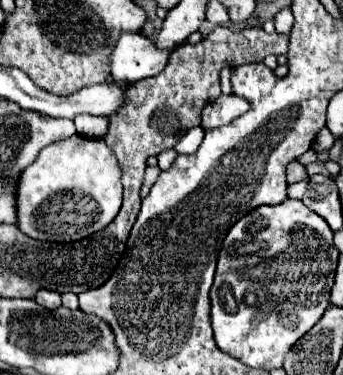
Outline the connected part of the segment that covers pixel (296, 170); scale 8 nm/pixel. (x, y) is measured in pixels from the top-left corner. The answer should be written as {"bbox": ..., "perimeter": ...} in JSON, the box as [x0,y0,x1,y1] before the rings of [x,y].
{"bbox":[287,161,307,185],"perimeter":[[[293,161],[293,163],[287,165],[287,183],[289,183],[289,185],[291,185],[291,183],[297,183],[297,181],[301,181],[301,179],[305,179],[305,177],[307,177],[307,171],[305,171],[305,167],[303,167],[301,163]]]}

